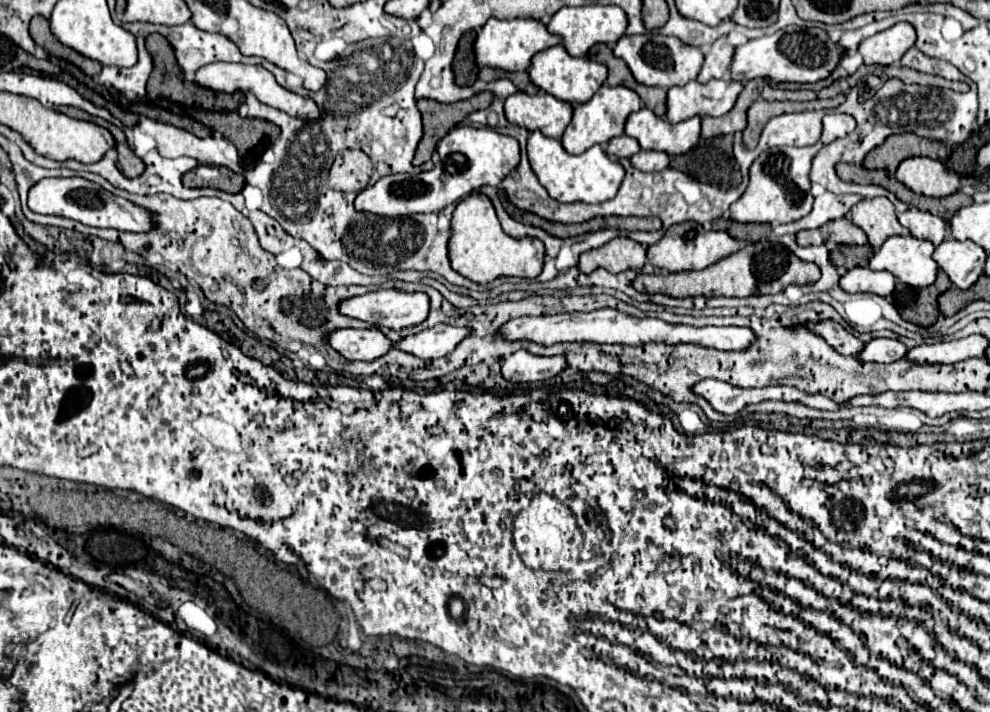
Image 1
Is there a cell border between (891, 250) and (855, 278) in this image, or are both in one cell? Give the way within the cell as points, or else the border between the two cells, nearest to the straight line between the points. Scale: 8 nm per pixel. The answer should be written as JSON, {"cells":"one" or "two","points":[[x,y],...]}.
{"cells":"two","points":[[868,266],[870,266],[872,271],[889,271],[896,277],[897,282]]}

